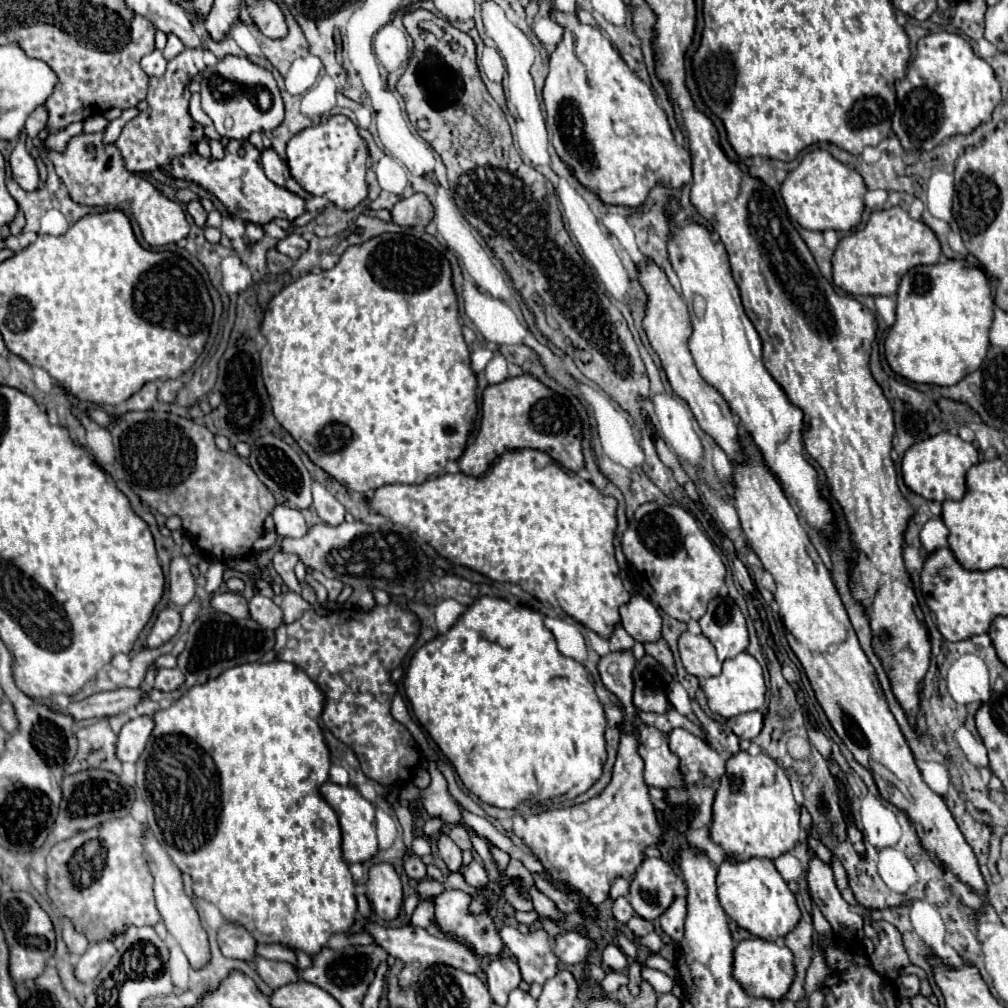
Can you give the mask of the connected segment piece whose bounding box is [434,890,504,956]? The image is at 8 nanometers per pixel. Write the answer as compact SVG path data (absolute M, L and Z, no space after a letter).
M448 890L436 896L436 922L442 932L450 932L462 942L470 944L476 954L500 954L504 948L496 926L488 912L472 916L468 912L472 898L462 890Z

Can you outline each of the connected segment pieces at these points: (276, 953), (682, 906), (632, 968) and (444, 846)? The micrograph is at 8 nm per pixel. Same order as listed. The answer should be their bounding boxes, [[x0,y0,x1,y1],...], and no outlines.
[[256,944,296,964],[660,898,686,942],[628,960,642,998],[436,834,462,872]]

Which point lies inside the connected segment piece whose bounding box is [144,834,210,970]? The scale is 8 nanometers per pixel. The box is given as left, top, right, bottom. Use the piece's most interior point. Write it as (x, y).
(180, 916)

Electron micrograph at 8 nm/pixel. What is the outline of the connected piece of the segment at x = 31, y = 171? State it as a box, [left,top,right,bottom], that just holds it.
[10,138,38,190]

